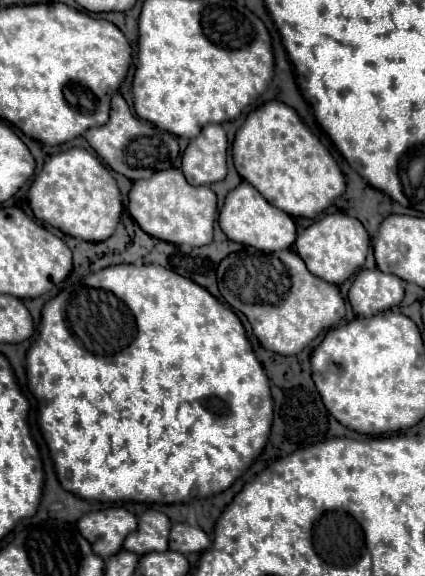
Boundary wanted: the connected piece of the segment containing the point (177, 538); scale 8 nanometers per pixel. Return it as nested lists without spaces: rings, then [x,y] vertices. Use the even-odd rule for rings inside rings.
[[[174,524],[172,532],[170,532],[170,548],[182,554],[190,554],[190,552],[200,552],[206,550],[210,546],[210,538],[206,536],[206,532],[198,526],[190,526],[190,524]]]

